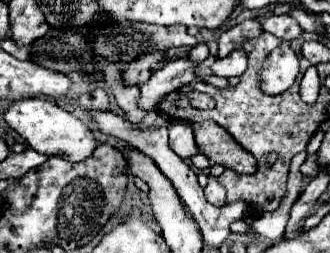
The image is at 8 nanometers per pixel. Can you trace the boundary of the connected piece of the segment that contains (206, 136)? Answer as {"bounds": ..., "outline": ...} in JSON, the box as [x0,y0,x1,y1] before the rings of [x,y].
{"bounds":[192,120,256,174],"outline":[[[212,120],[192,124],[198,150],[208,156],[210,162],[222,164],[238,174],[254,174],[256,158],[248,154],[222,126]]]}

